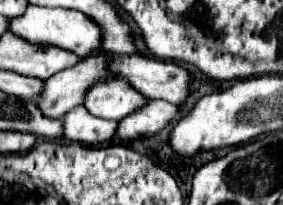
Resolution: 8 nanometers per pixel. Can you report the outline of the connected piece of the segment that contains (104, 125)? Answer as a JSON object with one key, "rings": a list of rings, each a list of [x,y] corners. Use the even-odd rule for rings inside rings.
{"rings":[[[83,105],[71,109],[63,117],[63,135],[69,141],[97,145],[103,141],[111,141],[115,137],[115,131],[117,131],[117,121],[93,117]]]}

